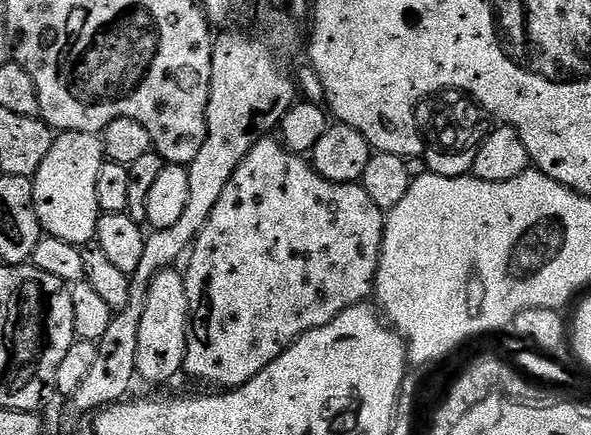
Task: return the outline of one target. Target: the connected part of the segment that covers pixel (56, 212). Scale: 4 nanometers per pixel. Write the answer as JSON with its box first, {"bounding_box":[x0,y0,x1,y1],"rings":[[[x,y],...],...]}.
{"bounding_box":[32,132,104,247],"rings":[[[59,132],[52,143],[52,151],[48,151],[44,163],[40,163],[40,171],[32,178],[34,182],[34,202],[36,215],[42,224],[43,234],[64,239],[64,243],[72,243],[79,247],[89,245],[95,240],[98,232],[100,210],[96,199],[96,179],[100,176],[100,167],[104,160],[102,138],[93,133]]]}

